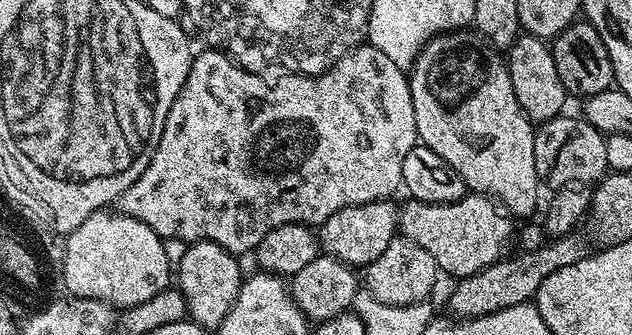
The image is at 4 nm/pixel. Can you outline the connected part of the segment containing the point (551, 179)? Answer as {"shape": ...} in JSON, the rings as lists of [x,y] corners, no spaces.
{"shape":[[[563,113],[557,119],[541,124],[534,133],[536,173],[550,189],[594,185],[607,174],[606,136],[577,114]]]}

